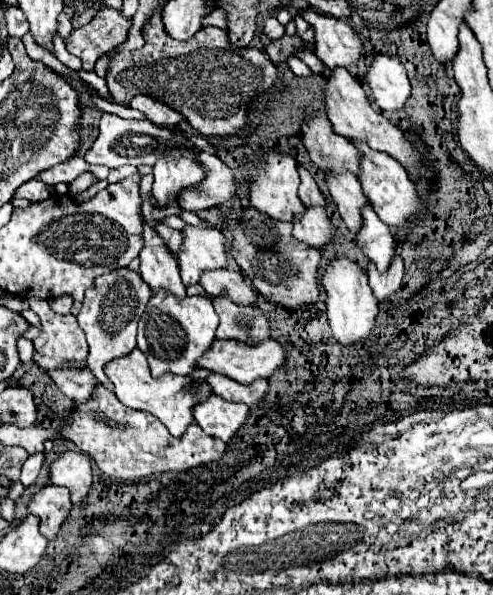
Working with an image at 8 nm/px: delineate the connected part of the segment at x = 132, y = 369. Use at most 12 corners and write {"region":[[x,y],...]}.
{"region":[[140,349],[106,365],[126,407],[158,417],[174,437],[212,395],[200,377],[154,379]]}

